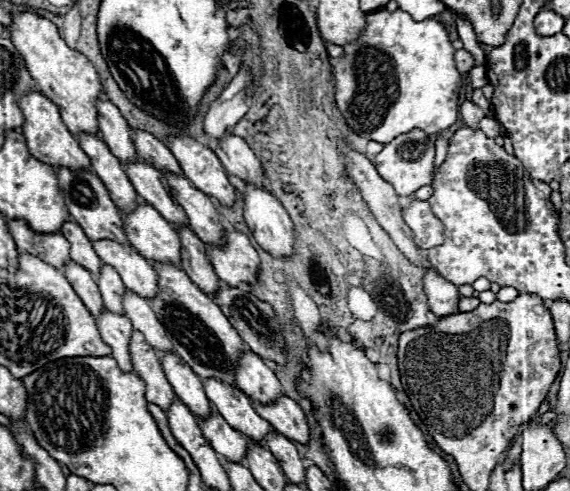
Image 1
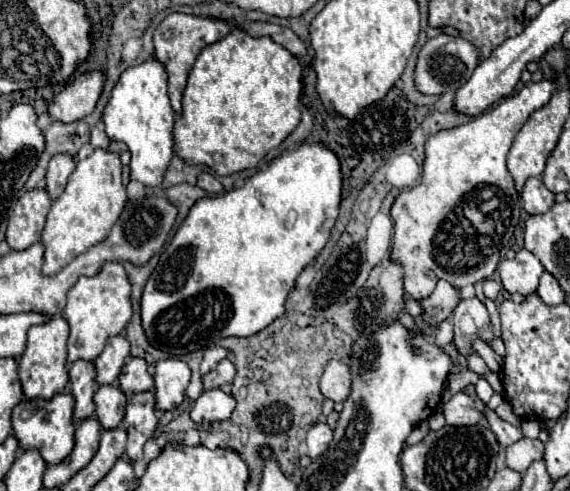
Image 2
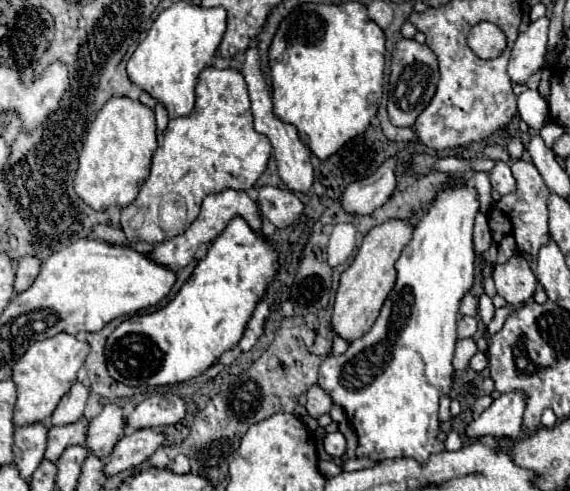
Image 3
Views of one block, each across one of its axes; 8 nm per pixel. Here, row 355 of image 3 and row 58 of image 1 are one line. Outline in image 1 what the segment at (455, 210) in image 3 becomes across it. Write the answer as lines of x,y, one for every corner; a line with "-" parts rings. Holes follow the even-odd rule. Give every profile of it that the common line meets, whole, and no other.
378,10
366,16
364,34
352,44
344,46
342,58
330,58
336,78
336,104
344,112
348,126
368,140
388,144
400,134
414,128
434,136
446,130
458,118
458,96
456,90
462,86
462,76
454,66
454,48
444,24
436,20
414,22
410,14
396,10

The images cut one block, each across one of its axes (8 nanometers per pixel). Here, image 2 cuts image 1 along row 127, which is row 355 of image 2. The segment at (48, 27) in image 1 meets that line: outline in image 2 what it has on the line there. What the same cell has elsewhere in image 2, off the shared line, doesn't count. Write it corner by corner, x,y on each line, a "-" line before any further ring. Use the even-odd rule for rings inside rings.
106,262
100,274
92,278
80,278
68,292
68,304
62,312
62,318
70,326
68,338
68,356
66,362
72,366
76,360
92,362
102,350
110,336
118,336
132,316
130,304
130,282
120,262

